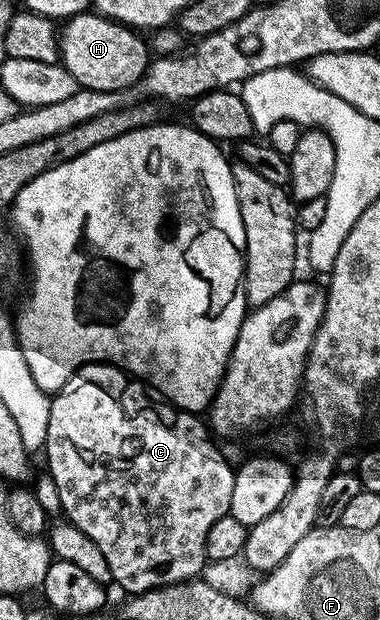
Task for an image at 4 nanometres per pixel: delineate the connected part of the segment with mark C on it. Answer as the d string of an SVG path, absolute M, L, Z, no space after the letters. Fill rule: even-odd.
M88 364L84 368L79 368L77 372L74 373L74 377L67 384L62 387L61 392L57 393L51 399L50 402L50 417L48 418L48 438L46 439L46 446L44 449L44 457L46 456L46 464L48 467L48 475L54 479L56 482L56 490L60 494L60 502L62 503L62 510L65 519L69 523L75 524L80 530L84 530L84 534L88 534L88 538L92 538L92 542L96 542L96 547L99 548L100 554L104 554L105 560L108 562L108 570L112 570L112 581L115 585L119 584L120 587L126 591L126 594L137 594L139 592L147 592L153 588L163 588L169 584L179 584L185 580L195 579L199 575L198 572L202 567L208 564L206 559L206 535L208 530L212 530L212 525L215 522L220 522L220 518L230 515L230 507L232 506L232 486L234 485L234 474L235 469L230 468L228 461L222 457L222 452L217 448L216 445L210 441L210 436L212 437L211 429L208 427L207 421L205 419L199 418L195 413L183 412L180 408L175 408L173 404L169 402L161 402L162 404L153 404L148 397L142 396L142 392L138 388L125 388L122 384L114 384L109 388L108 385L102 384L98 385L98 372L100 372L99 365Z

